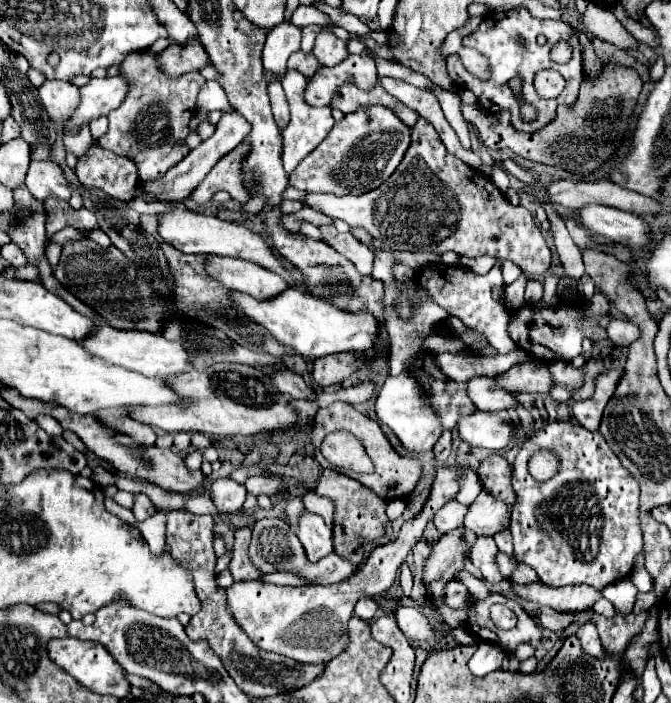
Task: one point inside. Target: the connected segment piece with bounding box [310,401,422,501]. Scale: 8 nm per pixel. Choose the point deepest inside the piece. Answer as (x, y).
(395, 476)

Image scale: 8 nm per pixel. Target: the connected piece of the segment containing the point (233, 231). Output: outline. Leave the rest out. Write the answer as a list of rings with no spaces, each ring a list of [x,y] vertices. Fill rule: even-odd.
[[[178,203],[174,207],[174,211],[170,213],[164,213],[160,215],[160,227],[158,227],[158,233],[160,237],[174,245],[178,251],[182,253],[204,253],[204,255],[220,255],[220,257],[236,257],[236,259],[246,259],[246,261],[252,261],[252,263],[258,263],[262,265],[264,269],[268,271],[274,271],[278,273],[286,283],[288,287],[294,287],[298,285],[296,279],[292,279],[292,275],[282,267],[282,263],[278,261],[272,245],[268,241],[264,241],[262,235],[250,231],[248,227],[244,225],[236,225],[236,223],[226,223],[226,221],[220,221],[218,217],[214,215],[202,215],[202,213],[194,213],[194,211],[188,211],[184,207],[184,203]]]

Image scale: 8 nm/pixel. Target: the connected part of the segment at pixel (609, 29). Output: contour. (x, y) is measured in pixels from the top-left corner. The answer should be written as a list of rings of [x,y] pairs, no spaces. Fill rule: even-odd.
[[[588,3],[586,13],[582,15],[582,23],[586,25],[586,29],[596,35],[602,41],[608,41],[624,51],[638,47],[638,41],[624,29],[624,25],[616,19],[616,15],[612,13],[612,9],[604,3]]]

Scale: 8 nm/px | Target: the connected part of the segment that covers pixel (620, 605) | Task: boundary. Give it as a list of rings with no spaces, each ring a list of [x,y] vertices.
[[[629,577],[620,579],[620,581],[616,581],[616,583],[602,589],[602,595],[616,607],[616,611],[620,615],[632,613],[636,593],[638,593],[638,589],[634,587],[634,583],[630,581]]]

